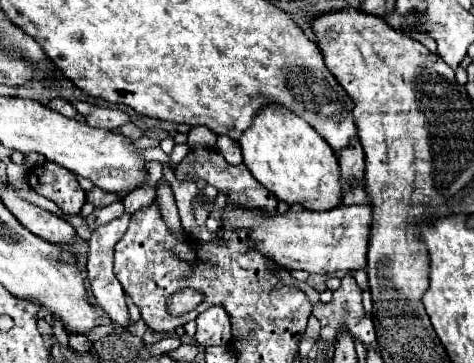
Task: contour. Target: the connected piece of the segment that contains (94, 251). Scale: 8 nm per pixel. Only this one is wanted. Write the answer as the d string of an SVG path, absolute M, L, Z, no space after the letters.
M129 214L121 216L121 218L115 218L111 220L109 224L105 226L99 226L93 230L93 236L91 236L91 242L89 242L89 256L87 256L87 274L89 274L89 282L91 282L91 290L95 294L95 300L97 304L109 314L109 318L119 324L119 326L125 326L129 322L129 312L127 312L127 304L125 304L125 294L123 294L123 288L119 284L119 280L115 278L113 274L113 250L115 250L115 244L121 240L121 236L125 234L127 226L129 226Z

